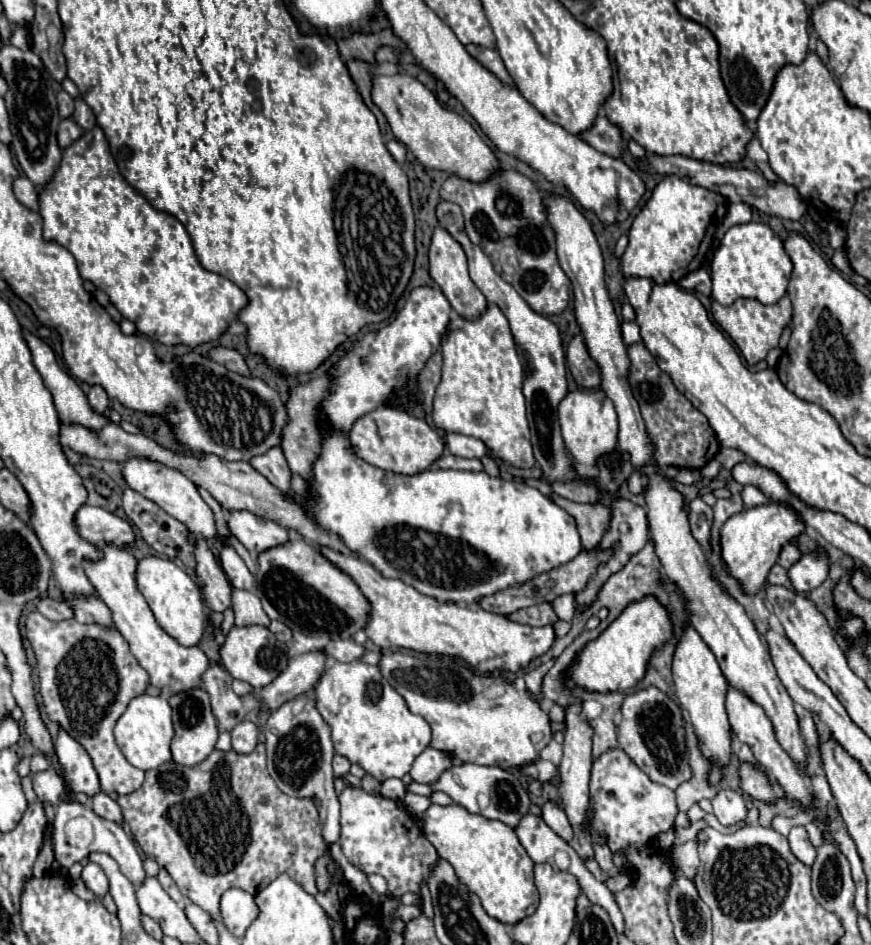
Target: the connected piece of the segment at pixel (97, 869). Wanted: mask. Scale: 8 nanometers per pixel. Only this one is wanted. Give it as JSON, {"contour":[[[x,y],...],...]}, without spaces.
{"contour":[[[89,862],[85,868],[83,868],[83,874],[81,874],[83,882],[87,884],[87,888],[91,892],[95,892],[97,896],[103,896],[109,888],[109,882],[107,882],[107,876],[103,874],[103,868],[101,866],[95,866],[95,862]]]}

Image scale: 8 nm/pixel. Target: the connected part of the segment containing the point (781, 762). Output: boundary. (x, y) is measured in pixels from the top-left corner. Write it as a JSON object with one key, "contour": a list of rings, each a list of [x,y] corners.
{"contour":[[[729,684],[727,688],[727,698],[725,698],[725,708],[727,708],[727,716],[729,716],[729,724],[733,728],[733,732],[737,734],[737,738],[747,744],[751,750],[753,750],[753,756],[759,764],[763,764],[771,776],[783,786],[783,790],[787,792],[787,798],[793,798],[793,800],[799,800],[803,806],[809,806],[811,800],[813,800],[813,790],[811,786],[807,786],[807,780],[801,778],[795,768],[793,768],[793,762],[789,758],[789,754],[779,746],[777,738],[775,738],[775,730],[771,726],[771,720],[767,718],[763,706],[759,706],[757,702],[753,702],[747,694],[743,694],[743,690],[735,688]]]}

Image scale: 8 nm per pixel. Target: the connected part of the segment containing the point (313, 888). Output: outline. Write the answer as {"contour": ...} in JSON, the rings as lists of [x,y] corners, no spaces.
{"contour":[[[257,744],[251,754],[237,754],[233,750],[213,750],[199,766],[179,766],[173,760],[159,768],[145,772],[145,782],[139,790],[117,798],[123,818],[129,824],[143,854],[163,866],[181,894],[201,906],[209,916],[221,922],[219,900],[225,890],[241,888],[257,894],[267,888],[279,874],[295,878],[309,894],[317,894],[315,862],[327,852],[321,836],[321,822],[311,800],[291,798],[283,794],[265,766],[265,744]]]}

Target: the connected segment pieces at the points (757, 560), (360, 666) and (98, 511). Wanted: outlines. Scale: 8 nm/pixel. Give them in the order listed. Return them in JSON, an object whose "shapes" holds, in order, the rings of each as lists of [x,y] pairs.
{"shapes":[[[[769,502],[755,506],[731,516],[721,532],[721,554],[727,570],[741,582],[741,586],[755,594],[767,580],[771,566],[779,560],[779,550],[783,544],[793,542],[799,534],[805,532],[803,518],[783,502]]],[[[361,660],[353,664],[335,662],[317,682],[313,702],[331,728],[335,754],[343,754],[351,764],[363,766],[379,782],[403,778],[431,742],[427,720],[409,712],[405,700],[383,678],[377,666]]],[[[81,506],[79,514],[75,514],[75,528],[91,544],[111,542],[115,546],[135,546],[135,534],[129,522],[103,508]]]]}

